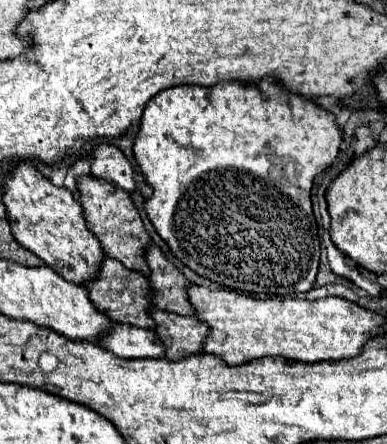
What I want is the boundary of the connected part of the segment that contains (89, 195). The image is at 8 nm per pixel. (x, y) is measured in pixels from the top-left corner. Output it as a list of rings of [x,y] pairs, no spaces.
[[[92,174],[78,176],[76,184],[78,184],[78,194],[80,194],[80,204],[84,208],[86,226],[100,240],[104,254],[114,260],[120,260],[128,270],[138,270],[140,274],[148,274],[144,248],[150,242],[150,236],[142,224],[138,210],[132,204],[130,194],[110,186],[108,182],[102,182],[100,178],[94,178]]]

